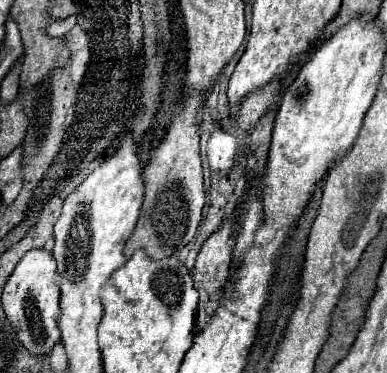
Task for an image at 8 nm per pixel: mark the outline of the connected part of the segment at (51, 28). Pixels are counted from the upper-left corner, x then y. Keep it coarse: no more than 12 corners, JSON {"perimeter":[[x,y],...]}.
{"perimeter":[[77,17],[55,20],[46,28],[51,37],[65,36]]}

